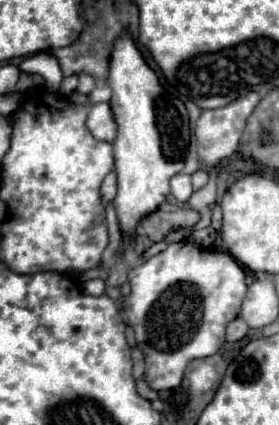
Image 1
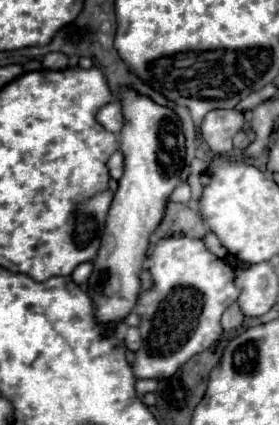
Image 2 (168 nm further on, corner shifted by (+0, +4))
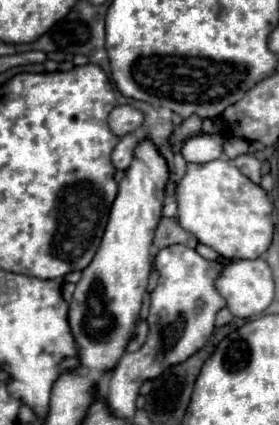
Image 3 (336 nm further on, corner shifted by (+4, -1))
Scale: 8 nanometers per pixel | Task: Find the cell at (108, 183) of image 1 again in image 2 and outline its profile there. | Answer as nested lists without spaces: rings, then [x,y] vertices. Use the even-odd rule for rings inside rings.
[[[116,151],[110,161],[108,161],[108,169],[110,169],[110,177],[112,179],[120,179],[122,171],[124,171],[124,155],[120,151]]]

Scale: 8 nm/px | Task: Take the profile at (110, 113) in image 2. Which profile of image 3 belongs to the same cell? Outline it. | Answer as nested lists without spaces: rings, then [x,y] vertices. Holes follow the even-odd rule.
[[[116,106],[110,114],[108,114],[108,126],[116,136],[126,136],[130,132],[136,132],[142,124],[142,114],[132,108],[132,106]]]

